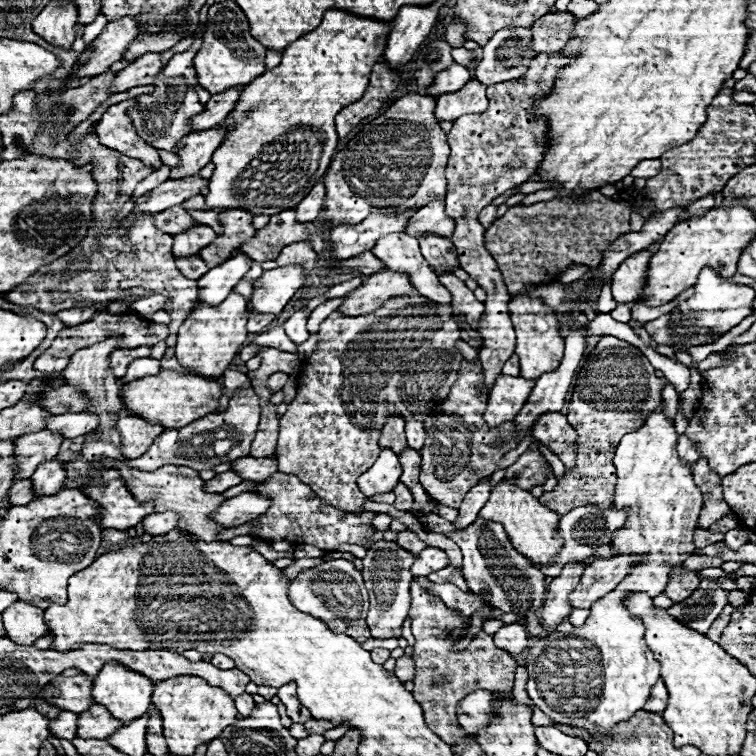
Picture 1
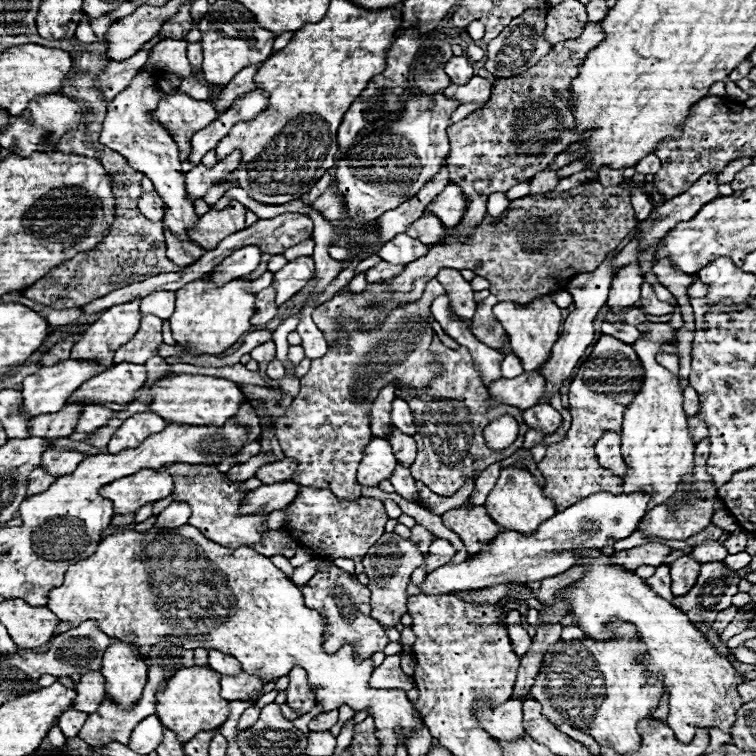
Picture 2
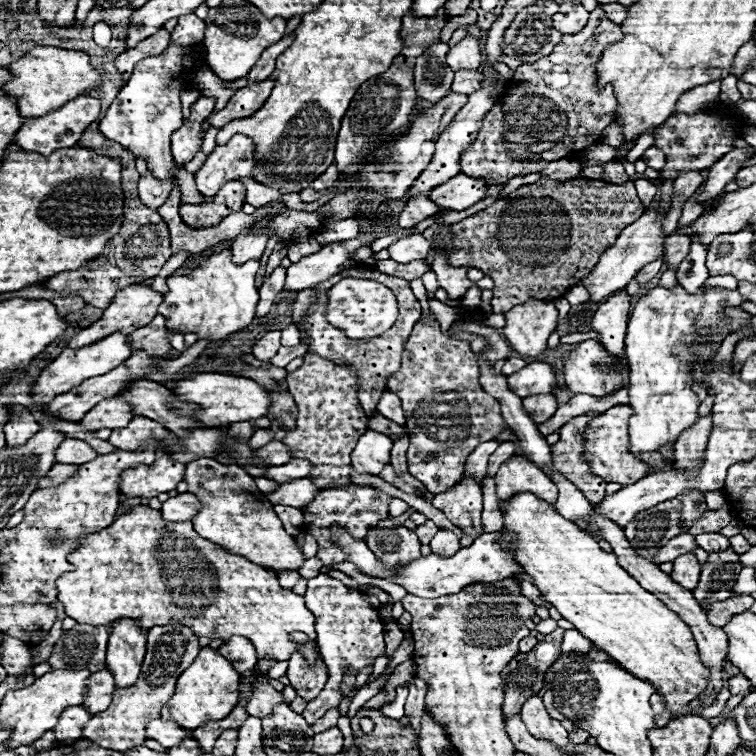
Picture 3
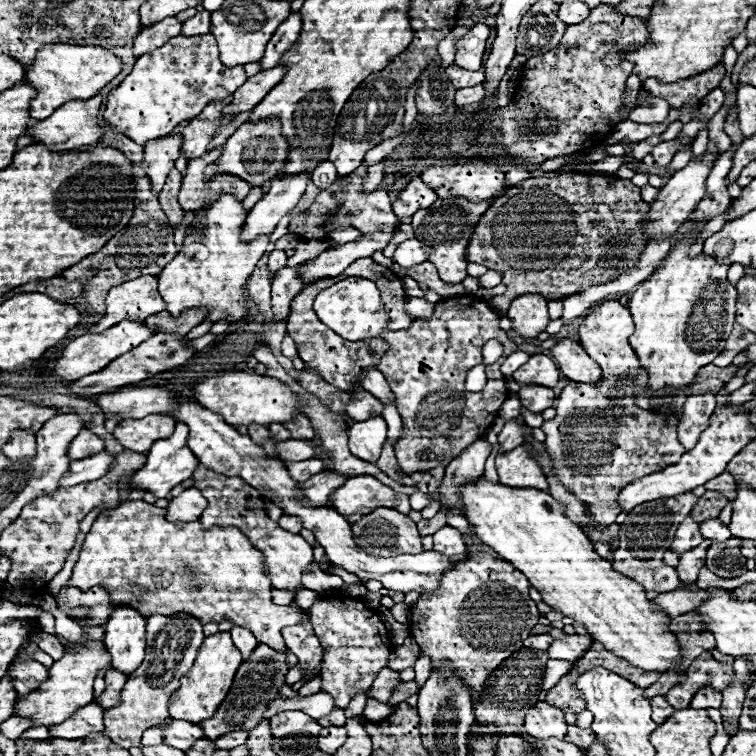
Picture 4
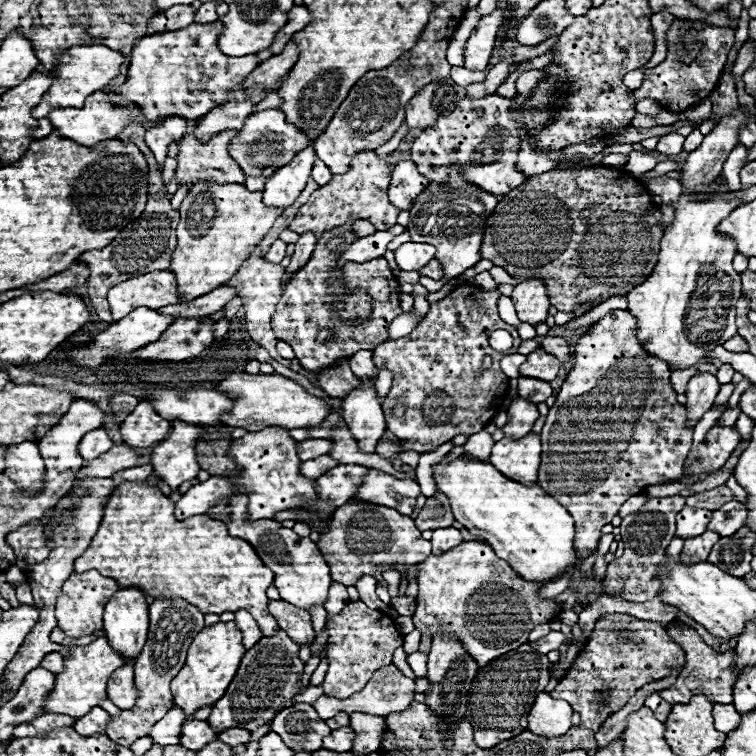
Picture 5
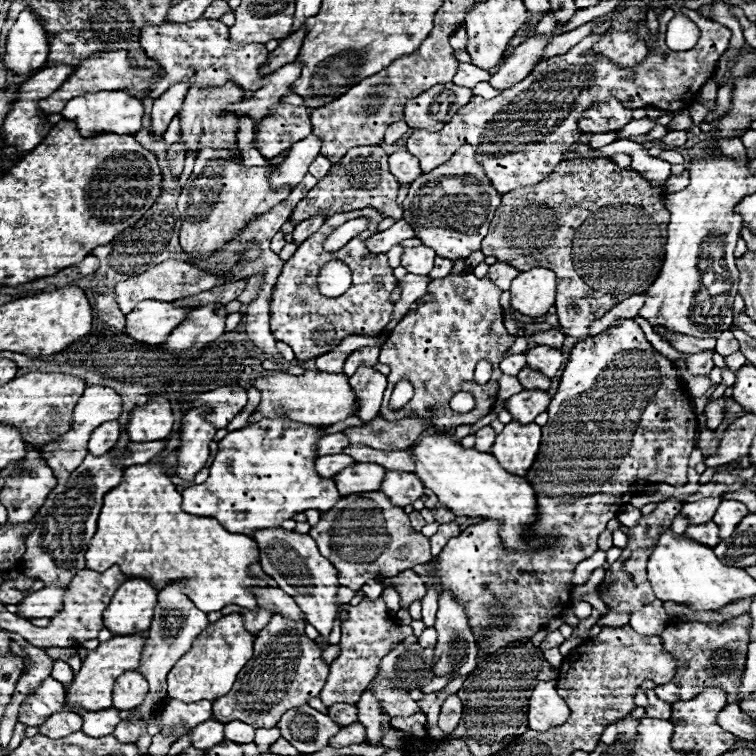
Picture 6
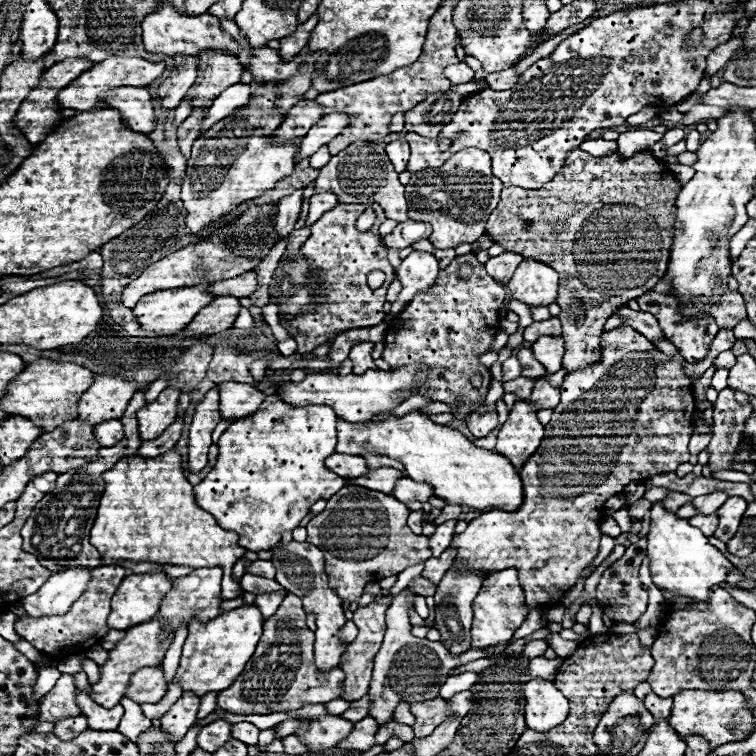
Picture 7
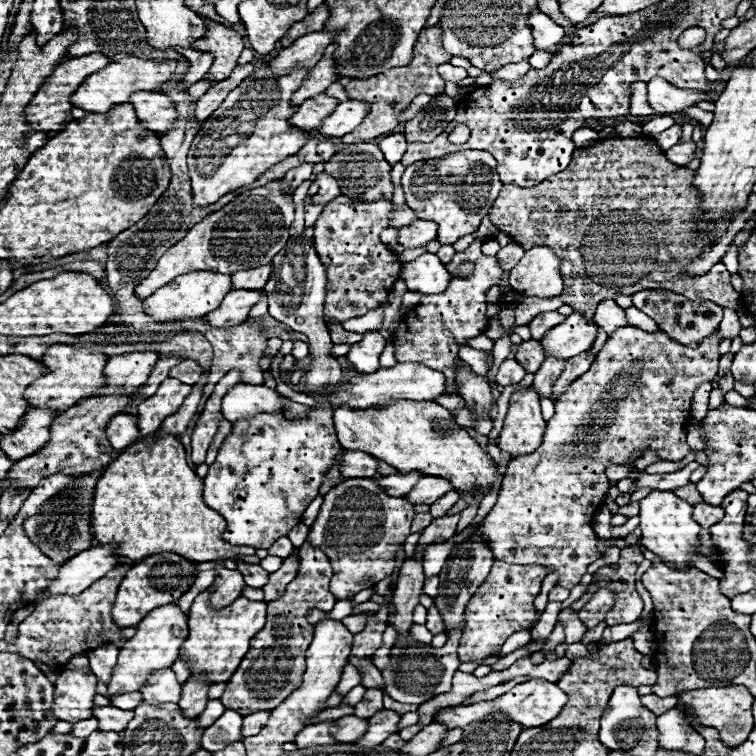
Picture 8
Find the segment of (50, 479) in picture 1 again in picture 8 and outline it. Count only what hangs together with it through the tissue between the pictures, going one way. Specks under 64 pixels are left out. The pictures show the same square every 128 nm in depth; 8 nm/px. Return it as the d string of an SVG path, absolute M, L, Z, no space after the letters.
M116 414L108 422L106 434L114 450L124 450L124 446L130 446L138 438L136 418L132 418L130 414Z

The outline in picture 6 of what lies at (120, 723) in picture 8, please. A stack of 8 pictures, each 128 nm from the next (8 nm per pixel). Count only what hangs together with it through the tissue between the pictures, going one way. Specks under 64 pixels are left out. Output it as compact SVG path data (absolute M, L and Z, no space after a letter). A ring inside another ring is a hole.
M54 660L52 664L51 676L59 682L66 684L66 682L70 682L70 678L74 677L73 671L67 662ZM106 708L100 712L80 712L80 716L84 720L82 732L88 736L94 736L94 738L112 734L116 724L120 722L116 708Z

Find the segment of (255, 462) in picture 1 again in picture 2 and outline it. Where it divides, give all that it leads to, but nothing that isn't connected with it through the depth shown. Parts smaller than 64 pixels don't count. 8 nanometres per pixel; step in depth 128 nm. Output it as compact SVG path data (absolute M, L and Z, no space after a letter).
M284 458L284 460L276 460L276 462L270 462L268 466L262 466L260 470L256 470L256 478L260 482L284 482L284 480L290 480L292 474L296 470L296 462L290 460L290 458Z

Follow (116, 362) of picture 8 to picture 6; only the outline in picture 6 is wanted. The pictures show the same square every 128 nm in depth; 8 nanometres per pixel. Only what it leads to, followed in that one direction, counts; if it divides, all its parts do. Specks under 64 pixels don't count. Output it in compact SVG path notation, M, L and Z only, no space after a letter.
M88 386L88 390L84 390L84 394L80 396L74 414L72 414L72 428L62 434L60 438L50 440L44 446L44 458L48 462L48 466L54 470L56 480L64 482L64 478L68 478L68 474L72 474L72 470L76 470L76 466L80 466L80 462L84 462L86 454L88 454L88 438L92 434L92 430L108 420L118 420L122 412L122 400L120 394L116 394L112 388L104 388L104 386Z

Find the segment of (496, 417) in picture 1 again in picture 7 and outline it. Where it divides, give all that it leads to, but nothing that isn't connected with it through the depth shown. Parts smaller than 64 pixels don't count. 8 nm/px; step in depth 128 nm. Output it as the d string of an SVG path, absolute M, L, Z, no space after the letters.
M540 338L540 342L532 344L532 352L536 360L552 374L560 370L564 358L564 340L562 338Z

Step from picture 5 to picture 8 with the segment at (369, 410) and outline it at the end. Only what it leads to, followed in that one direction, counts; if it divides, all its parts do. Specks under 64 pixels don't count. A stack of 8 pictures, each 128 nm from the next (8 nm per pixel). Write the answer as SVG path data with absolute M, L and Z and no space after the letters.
M368 330L364 338L356 346L352 346L350 352L346 354L352 370L362 374L378 370L380 368L378 356L382 354L384 346L386 346L386 338L378 330Z

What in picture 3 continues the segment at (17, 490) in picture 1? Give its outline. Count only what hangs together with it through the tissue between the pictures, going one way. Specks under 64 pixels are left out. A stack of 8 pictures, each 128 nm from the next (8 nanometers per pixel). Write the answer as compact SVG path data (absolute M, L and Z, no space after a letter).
M56 464L52 466L52 470L40 478L40 486L38 488L52 488L58 486L60 482L66 482L70 476L74 476L78 470L78 466L68 466L68 464Z

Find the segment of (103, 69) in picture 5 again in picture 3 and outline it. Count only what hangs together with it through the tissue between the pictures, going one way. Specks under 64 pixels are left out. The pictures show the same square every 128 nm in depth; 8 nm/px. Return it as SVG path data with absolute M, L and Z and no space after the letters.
M34 46L26 50L26 56L8 66L12 80L2 86L2 92L16 100L16 106L24 118L44 116L64 102L82 96L88 88L98 88L102 84L102 74L92 68L90 56L78 50L64 50L56 46Z

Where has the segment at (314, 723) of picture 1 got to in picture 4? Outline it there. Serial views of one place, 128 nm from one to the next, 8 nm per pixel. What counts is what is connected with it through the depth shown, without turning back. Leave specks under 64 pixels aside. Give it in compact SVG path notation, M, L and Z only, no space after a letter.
M336 708L336 710L332 710L332 714L328 714L324 718L318 718L316 722L320 722L322 728L326 728L326 726L344 726L346 724L346 716L344 716L342 708Z

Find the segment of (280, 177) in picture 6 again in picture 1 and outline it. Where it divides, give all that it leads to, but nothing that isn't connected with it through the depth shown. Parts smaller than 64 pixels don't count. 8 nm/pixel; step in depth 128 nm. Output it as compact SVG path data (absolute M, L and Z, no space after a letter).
M238 254L224 264L208 270L198 280L198 300L196 302L208 302L210 306L224 302L228 294L234 290L234 286L242 280L242 276L248 272L252 260L246 254Z

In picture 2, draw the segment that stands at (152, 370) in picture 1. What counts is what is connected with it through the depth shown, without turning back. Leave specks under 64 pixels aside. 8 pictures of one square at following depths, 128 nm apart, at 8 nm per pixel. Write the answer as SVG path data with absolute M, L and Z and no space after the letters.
M122 362L114 368L90 378L68 398L68 402L86 402L86 404L102 404L112 410L124 410L128 402L134 400L134 394L146 382L144 364Z

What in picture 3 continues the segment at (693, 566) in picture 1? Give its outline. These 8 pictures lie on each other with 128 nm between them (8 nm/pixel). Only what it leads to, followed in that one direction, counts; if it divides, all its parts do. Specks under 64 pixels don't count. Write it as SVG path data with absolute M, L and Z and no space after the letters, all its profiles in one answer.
M718 532L698 534L698 536L696 536L696 544L698 544L702 550L706 550L708 554L710 554L710 552L716 552L716 550L726 550L726 548L730 548L728 538L722 536L722 534L718 534Z

